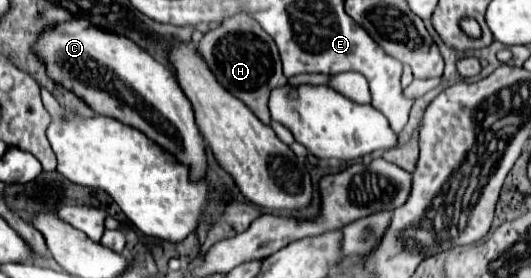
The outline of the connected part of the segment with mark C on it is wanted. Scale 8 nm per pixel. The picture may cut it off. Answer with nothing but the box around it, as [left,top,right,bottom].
[36,21,208,181]

